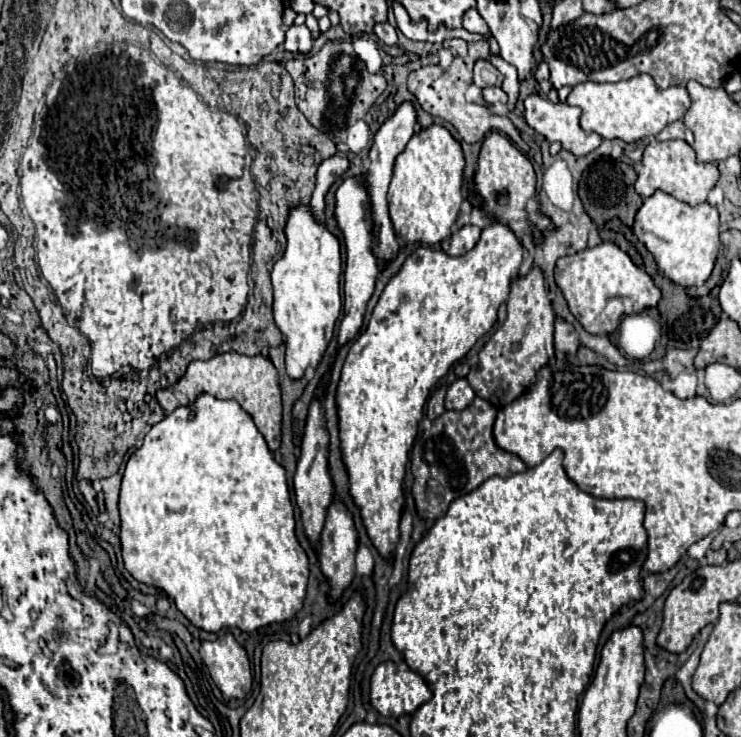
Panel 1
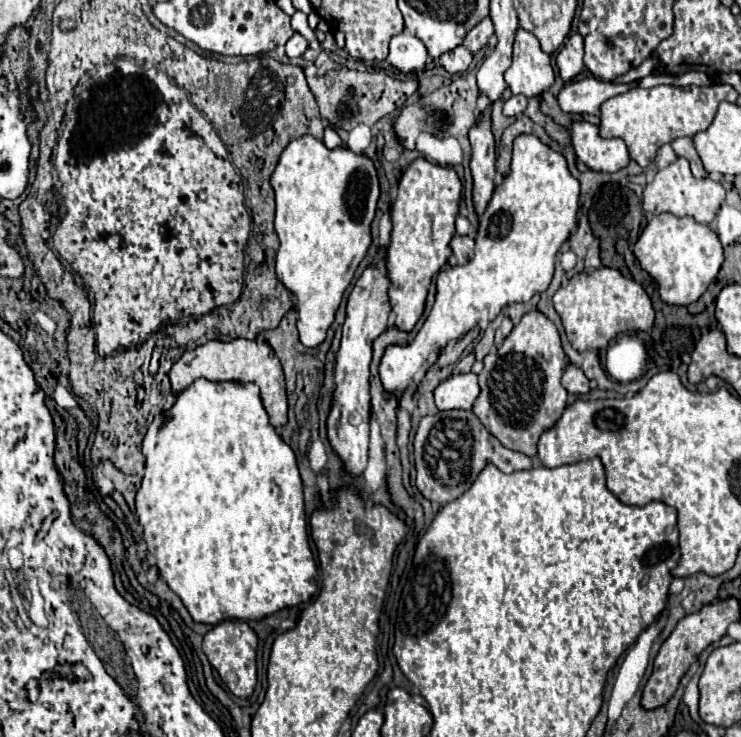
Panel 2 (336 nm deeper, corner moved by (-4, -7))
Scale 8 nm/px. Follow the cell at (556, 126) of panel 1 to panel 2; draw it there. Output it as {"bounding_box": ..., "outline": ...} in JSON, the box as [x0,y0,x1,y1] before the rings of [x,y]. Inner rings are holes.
{"bounding_box":[569,120,629,172],"outline":[[[575,120],[569,124],[569,136],[577,160],[587,164],[591,170],[617,172],[629,162],[629,154],[625,154],[625,142],[621,138],[601,138],[595,124]]]}

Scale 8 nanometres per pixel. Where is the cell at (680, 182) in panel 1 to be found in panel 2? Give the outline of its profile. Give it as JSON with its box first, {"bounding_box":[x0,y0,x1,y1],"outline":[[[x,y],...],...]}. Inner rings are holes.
{"bounding_box":[641,158,725,224],"outline":[[[677,158],[673,164],[665,166],[655,174],[651,184],[645,186],[641,200],[643,200],[643,210],[649,214],[671,212],[679,218],[691,216],[701,224],[709,224],[725,200],[725,188],[721,182],[715,182],[711,178],[695,178],[689,170],[689,162],[685,158]]]}

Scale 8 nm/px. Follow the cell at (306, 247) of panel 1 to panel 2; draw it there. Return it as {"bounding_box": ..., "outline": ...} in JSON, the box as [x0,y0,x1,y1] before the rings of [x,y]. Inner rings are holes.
{"bounding_box":[271,136,379,348],"outline":[[[301,136],[283,150],[271,176],[271,186],[277,200],[275,232],[281,242],[277,252],[277,278],[295,296],[301,344],[315,348],[325,340],[327,328],[335,320],[335,310],[339,308],[343,292],[349,286],[367,248],[371,246],[369,228],[379,200],[379,178],[373,162],[367,156],[353,154],[347,148],[327,150],[321,140],[315,140],[313,136]]]}

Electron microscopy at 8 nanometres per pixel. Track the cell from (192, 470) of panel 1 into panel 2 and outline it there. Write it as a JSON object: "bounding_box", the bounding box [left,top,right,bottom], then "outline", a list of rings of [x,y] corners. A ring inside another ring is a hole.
{"bounding_box":[135,380,317,624],"outline":[[[195,380],[187,390],[183,390],[171,410],[155,416],[143,438],[143,456],[145,456],[145,476],[141,488],[135,496],[135,514],[143,528],[145,544],[149,554],[155,556],[161,578],[169,584],[169,588],[183,600],[191,618],[199,624],[219,624],[229,618],[237,620],[261,620],[269,614],[275,614],[283,608],[297,606],[301,602],[309,602],[317,592],[317,566],[309,548],[307,538],[307,520],[303,510],[303,488],[301,476],[295,462],[293,450],[279,438],[275,428],[267,424],[267,412],[259,398],[259,388],[255,384],[239,384],[239,382],[209,382]]]}

